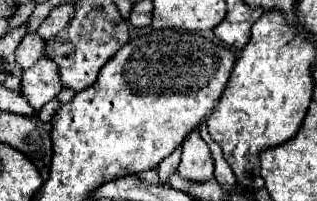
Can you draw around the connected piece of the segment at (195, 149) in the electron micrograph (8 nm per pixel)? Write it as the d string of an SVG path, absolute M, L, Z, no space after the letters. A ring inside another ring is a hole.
M193 131L183 143L183 155L179 163L179 175L187 181L205 183L213 179L213 159L207 143L201 139L199 131Z

